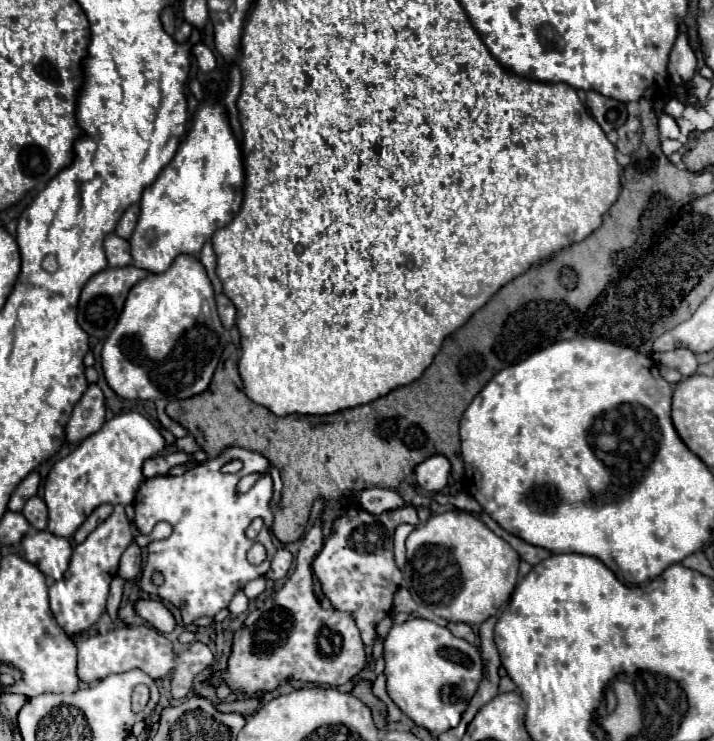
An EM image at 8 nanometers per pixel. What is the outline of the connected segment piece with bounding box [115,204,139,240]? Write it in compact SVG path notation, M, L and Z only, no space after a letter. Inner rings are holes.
M139 204L129 206L127 212L121 216L121 220L119 220L117 228L115 228L115 234L121 236L121 238L125 238L125 240L129 240L133 228L135 228L135 224L137 224L137 216L139 216Z

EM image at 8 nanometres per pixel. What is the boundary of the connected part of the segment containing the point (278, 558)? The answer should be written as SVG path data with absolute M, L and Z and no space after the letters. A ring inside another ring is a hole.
M277 550L277 554L273 556L271 568L269 568L269 572L265 574L265 578L271 578L271 580L281 580L281 578L285 578L287 572L289 572L289 568L291 568L291 562L293 562L291 552L287 552L287 550Z

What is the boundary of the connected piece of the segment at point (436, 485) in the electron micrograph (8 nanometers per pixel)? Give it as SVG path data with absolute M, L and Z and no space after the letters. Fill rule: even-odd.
M431 456L415 468L417 484L427 492L441 492L449 482L451 464L445 456Z

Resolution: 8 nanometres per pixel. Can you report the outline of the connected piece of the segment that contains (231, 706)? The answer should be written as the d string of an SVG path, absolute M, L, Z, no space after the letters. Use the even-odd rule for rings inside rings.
M237 698L237 700L217 704L219 712L237 712L243 716L253 714L257 708L259 708L259 698Z

